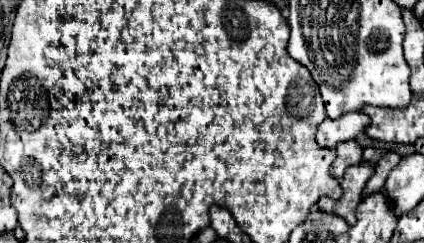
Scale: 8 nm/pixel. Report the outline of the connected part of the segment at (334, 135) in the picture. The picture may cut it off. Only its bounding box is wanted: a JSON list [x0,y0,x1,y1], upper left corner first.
[317,113,369,149]

